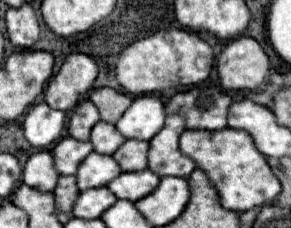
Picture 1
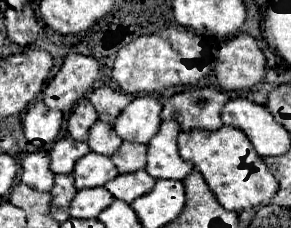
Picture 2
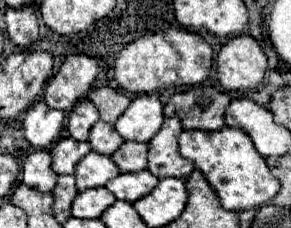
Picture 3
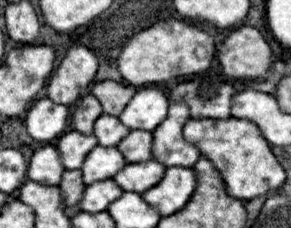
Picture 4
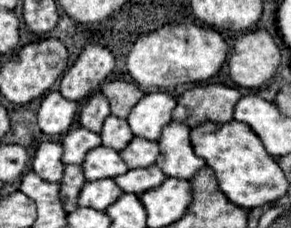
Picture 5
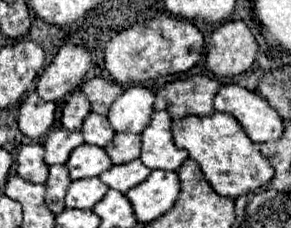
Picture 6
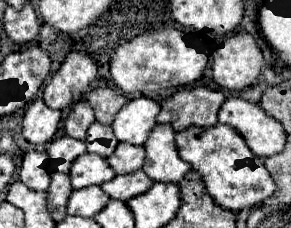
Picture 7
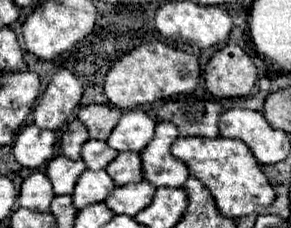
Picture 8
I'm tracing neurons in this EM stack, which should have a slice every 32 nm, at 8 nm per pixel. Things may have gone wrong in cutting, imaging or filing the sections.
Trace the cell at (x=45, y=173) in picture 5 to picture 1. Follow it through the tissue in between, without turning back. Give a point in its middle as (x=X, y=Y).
(x=39, y=174)

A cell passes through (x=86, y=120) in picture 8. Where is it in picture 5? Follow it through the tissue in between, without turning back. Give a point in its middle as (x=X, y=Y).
(x=122, y=96)

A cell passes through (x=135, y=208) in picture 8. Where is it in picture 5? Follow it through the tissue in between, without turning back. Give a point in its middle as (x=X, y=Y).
(x=137, y=181)

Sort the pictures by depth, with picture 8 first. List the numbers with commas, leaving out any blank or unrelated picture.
8, 4, 1, 3, 2, 6, 7, 5

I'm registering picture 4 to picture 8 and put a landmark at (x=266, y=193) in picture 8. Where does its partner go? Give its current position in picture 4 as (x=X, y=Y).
(x=277, y=176)

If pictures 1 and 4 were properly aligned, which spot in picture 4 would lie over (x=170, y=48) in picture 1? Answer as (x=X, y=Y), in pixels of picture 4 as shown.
(x=170, y=39)

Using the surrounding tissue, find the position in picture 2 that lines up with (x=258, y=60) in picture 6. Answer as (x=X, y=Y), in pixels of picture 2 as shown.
(x=265, y=74)

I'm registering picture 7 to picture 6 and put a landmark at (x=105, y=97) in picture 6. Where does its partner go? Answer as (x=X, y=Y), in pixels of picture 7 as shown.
(x=111, y=107)

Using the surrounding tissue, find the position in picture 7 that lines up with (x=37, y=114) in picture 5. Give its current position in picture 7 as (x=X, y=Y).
(x=21, y=123)

